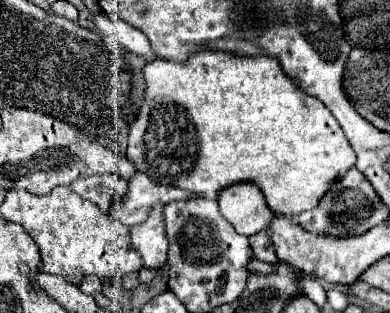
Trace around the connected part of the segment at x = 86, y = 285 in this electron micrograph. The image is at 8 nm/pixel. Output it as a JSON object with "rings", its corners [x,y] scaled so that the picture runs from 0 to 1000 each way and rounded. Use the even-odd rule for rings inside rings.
{"rings":[[[215,882],[210,901],[205,901],[205,927],[215,939],[241,939],[241,933],[262,933],[262,914],[256,914],[256,895],[246,882]]]}

